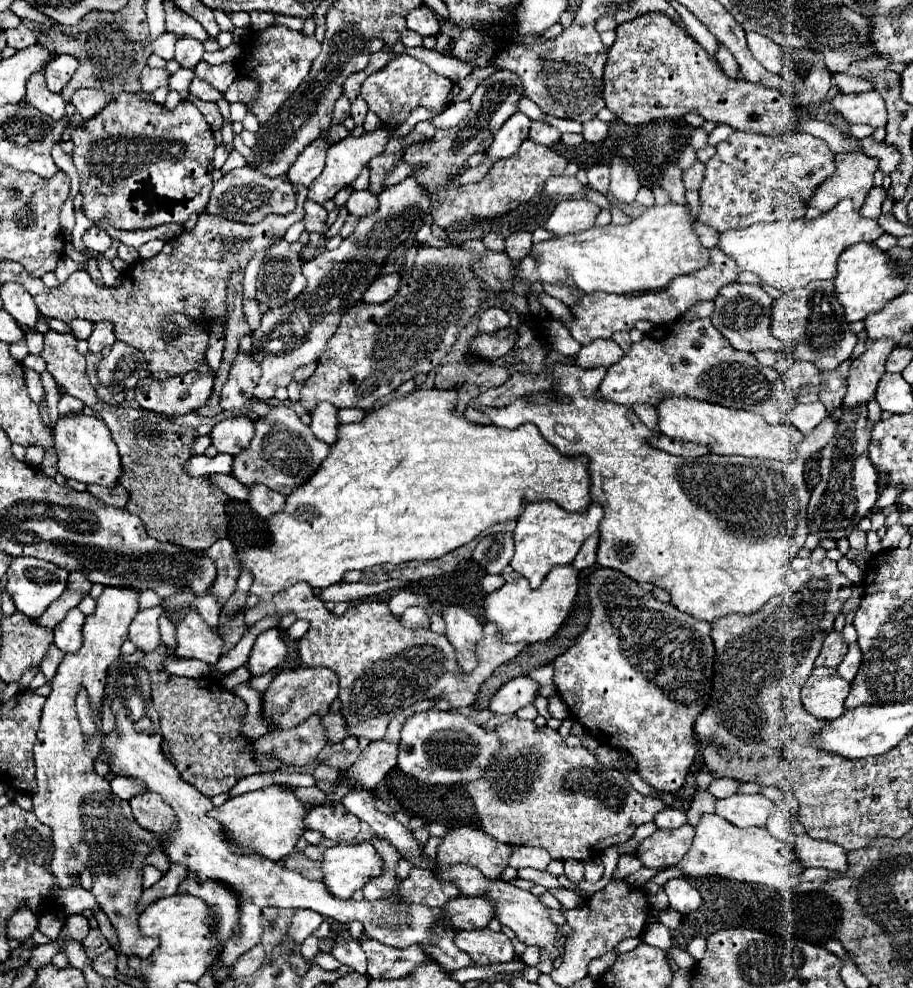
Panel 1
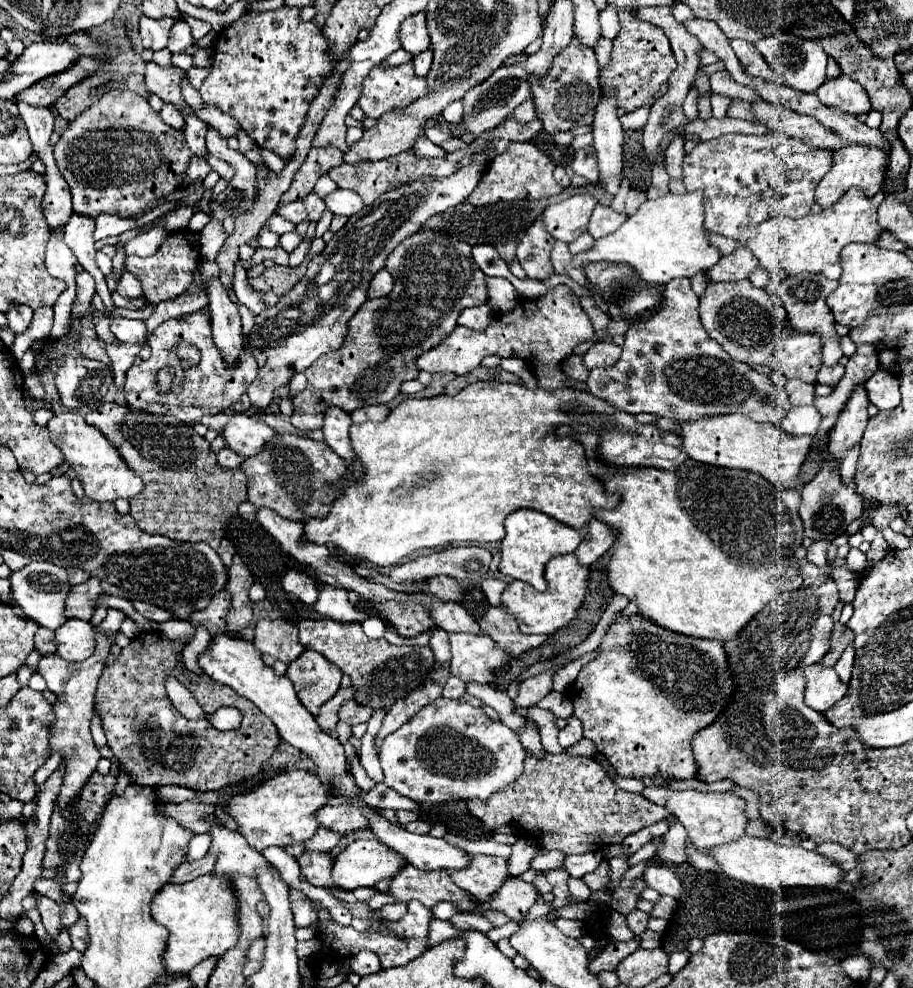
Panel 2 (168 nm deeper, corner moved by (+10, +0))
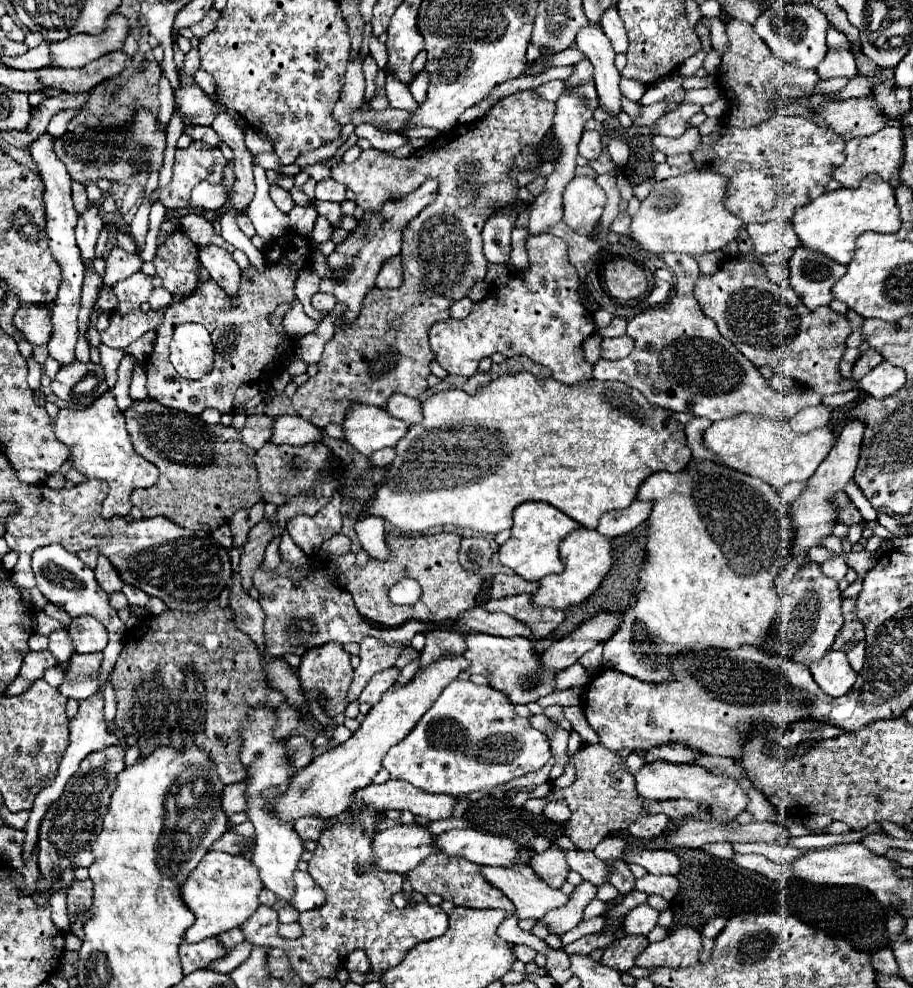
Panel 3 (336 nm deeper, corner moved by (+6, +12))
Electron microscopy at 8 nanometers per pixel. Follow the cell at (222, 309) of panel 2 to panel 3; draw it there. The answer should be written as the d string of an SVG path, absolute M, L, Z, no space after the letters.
M207 244L199 248L199 260L205 270L209 270L209 276L231 296L237 296L239 290L239 280L241 280L241 270L233 256L225 252L223 248L215 244Z

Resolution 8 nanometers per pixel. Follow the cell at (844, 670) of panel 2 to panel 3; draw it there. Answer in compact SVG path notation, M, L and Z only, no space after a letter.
M859 642L849 654L849 664L855 672L859 672L863 668L863 662L865 662L865 642Z

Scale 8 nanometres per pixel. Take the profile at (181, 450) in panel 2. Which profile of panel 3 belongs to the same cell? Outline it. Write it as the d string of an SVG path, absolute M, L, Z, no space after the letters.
M155 400L135 402L125 412L125 422L137 454L141 454L143 458L147 458L151 464L159 468L159 480L153 488L145 488L145 490L139 488L133 490L131 494L133 506L137 506L145 518L165 516L183 528L213 532L221 524L229 524L237 510L251 508L261 500L257 468L253 466L255 452L241 442L239 430L221 424L209 426L199 416L189 416L179 410L169 410Z

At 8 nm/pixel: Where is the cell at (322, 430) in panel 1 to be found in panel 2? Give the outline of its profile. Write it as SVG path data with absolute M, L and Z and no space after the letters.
M329 406L329 410L325 410L323 428L321 428L325 444L345 460L353 458L353 448L349 444L349 426L351 426L351 418L347 412L335 406Z

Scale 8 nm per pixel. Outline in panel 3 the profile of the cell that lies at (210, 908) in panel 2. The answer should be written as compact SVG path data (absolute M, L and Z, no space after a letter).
M211 850L203 856L197 868L189 874L185 884L181 886L181 894L185 904L197 916L195 924L187 930L187 942L199 942L211 936L219 936L231 928L241 926L259 906L259 892L263 890L263 882L257 874L257 866L245 856L233 856L227 852Z

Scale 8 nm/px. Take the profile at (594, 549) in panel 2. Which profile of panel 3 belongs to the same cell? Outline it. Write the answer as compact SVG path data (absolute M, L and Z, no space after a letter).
M635 500L635 502L633 502L629 508L625 508L625 510L613 510L613 512L603 514L601 520L599 520L597 530L599 530L603 536L609 536L609 538L627 534L627 532L631 532L633 528L637 528L641 522L645 522L645 520L649 518L651 510L653 510L653 504L651 504L651 502Z

